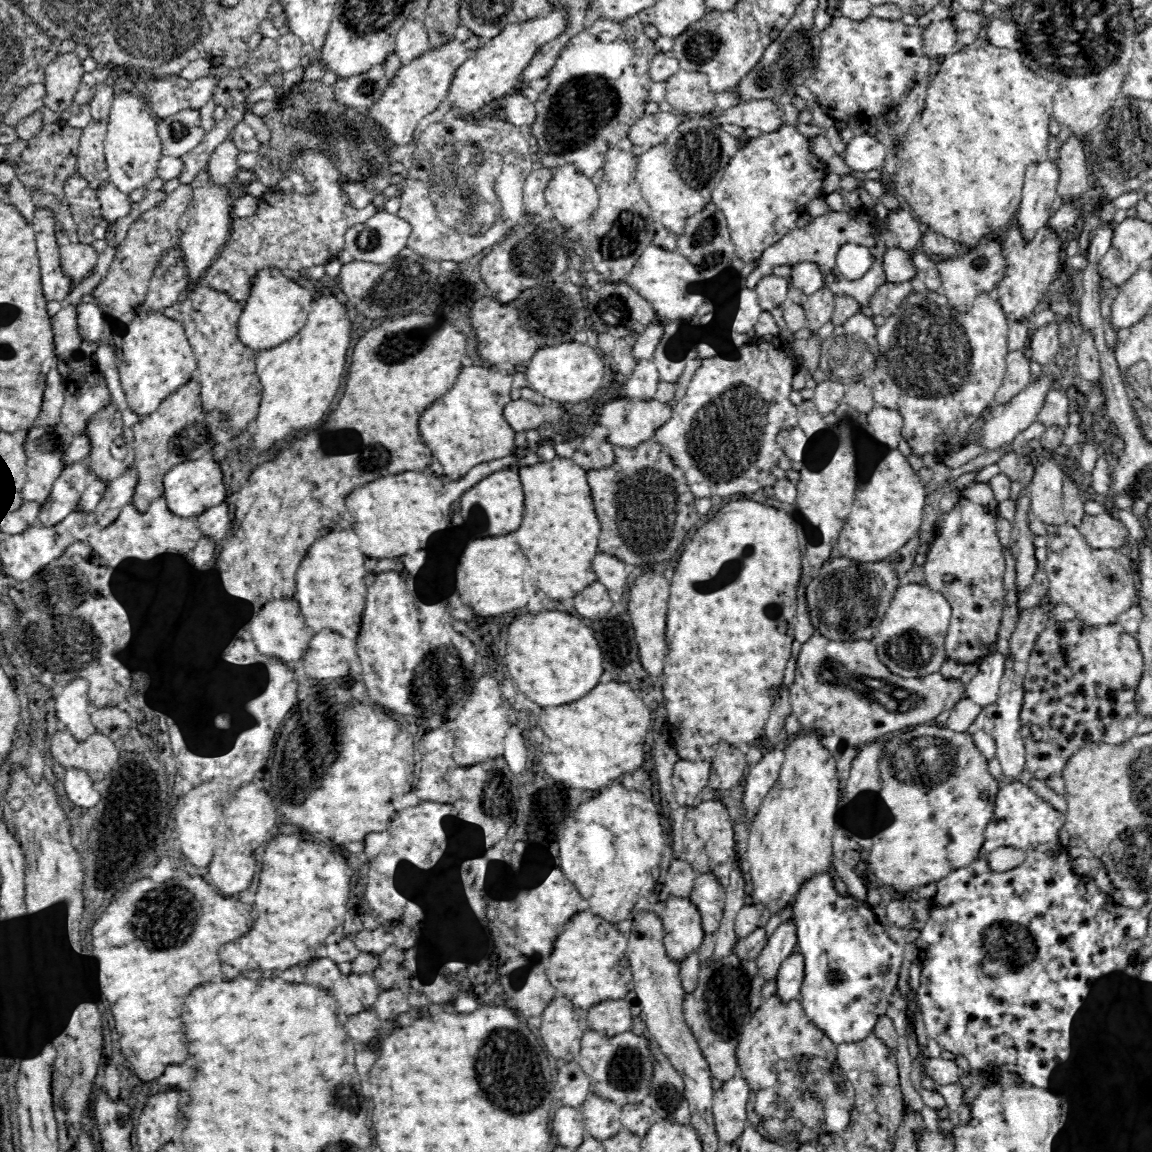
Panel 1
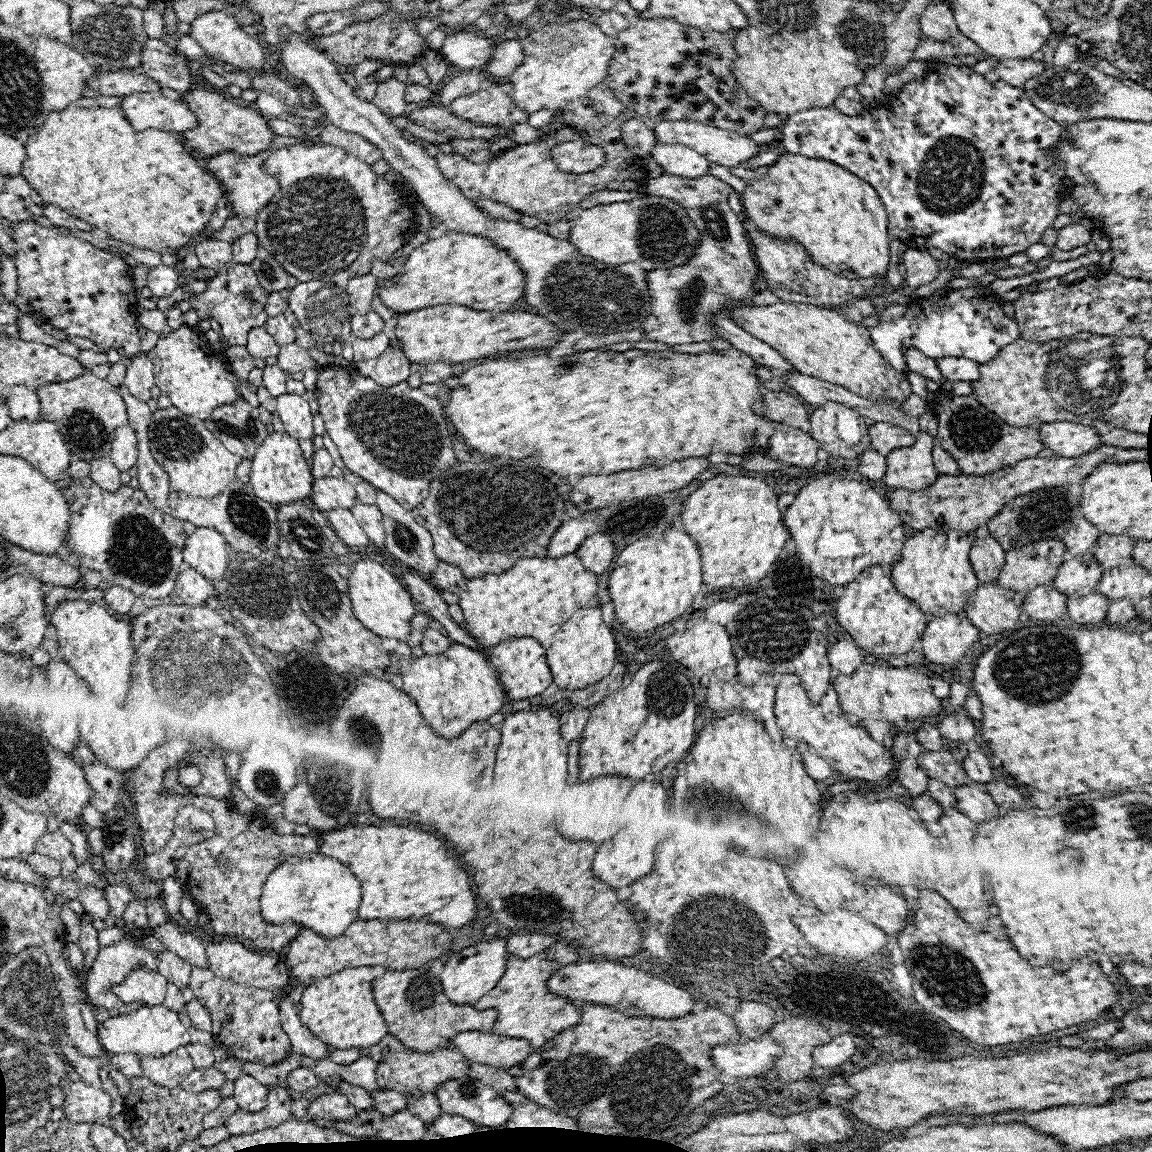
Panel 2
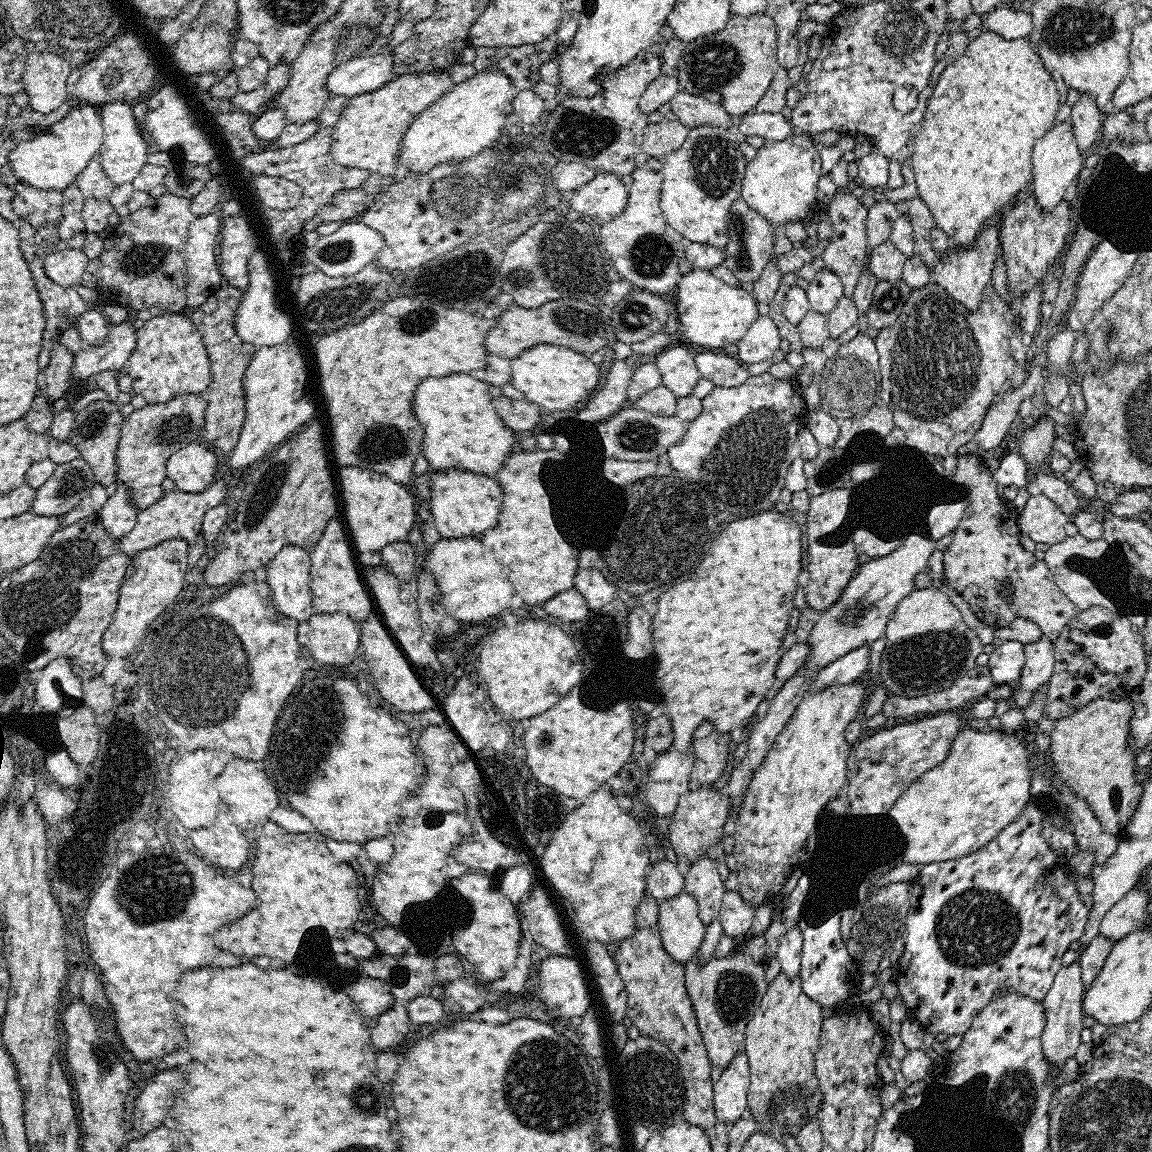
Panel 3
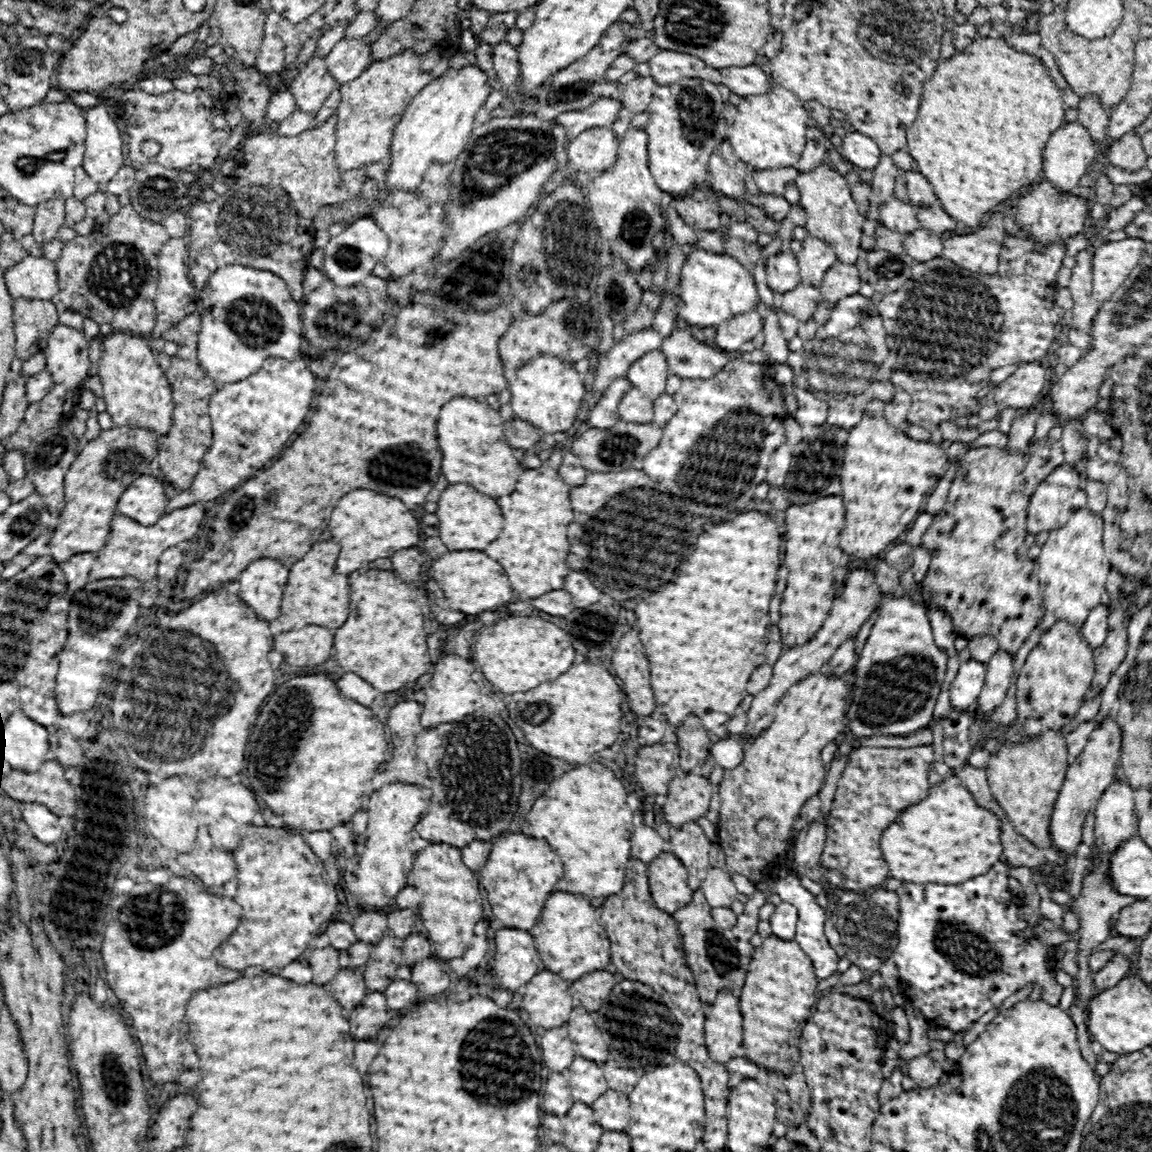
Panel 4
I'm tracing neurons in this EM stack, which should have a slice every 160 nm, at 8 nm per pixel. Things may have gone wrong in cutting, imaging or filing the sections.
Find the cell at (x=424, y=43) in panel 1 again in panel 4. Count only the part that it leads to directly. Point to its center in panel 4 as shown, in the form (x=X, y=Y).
(x=347, y=59)

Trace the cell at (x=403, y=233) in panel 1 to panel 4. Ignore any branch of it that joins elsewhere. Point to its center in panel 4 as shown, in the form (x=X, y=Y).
(x=349, y=259)

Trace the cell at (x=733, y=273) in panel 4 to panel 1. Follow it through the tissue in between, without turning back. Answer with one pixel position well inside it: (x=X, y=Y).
(x=675, y=288)

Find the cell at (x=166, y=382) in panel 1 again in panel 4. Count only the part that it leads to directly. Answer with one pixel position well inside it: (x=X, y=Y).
(x=136, y=394)

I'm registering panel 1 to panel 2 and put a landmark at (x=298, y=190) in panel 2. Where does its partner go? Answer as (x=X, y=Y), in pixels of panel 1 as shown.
(x=962, y=324)

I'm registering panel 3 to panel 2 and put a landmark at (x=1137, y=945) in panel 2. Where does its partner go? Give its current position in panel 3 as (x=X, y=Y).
(x=202, y=1096)

